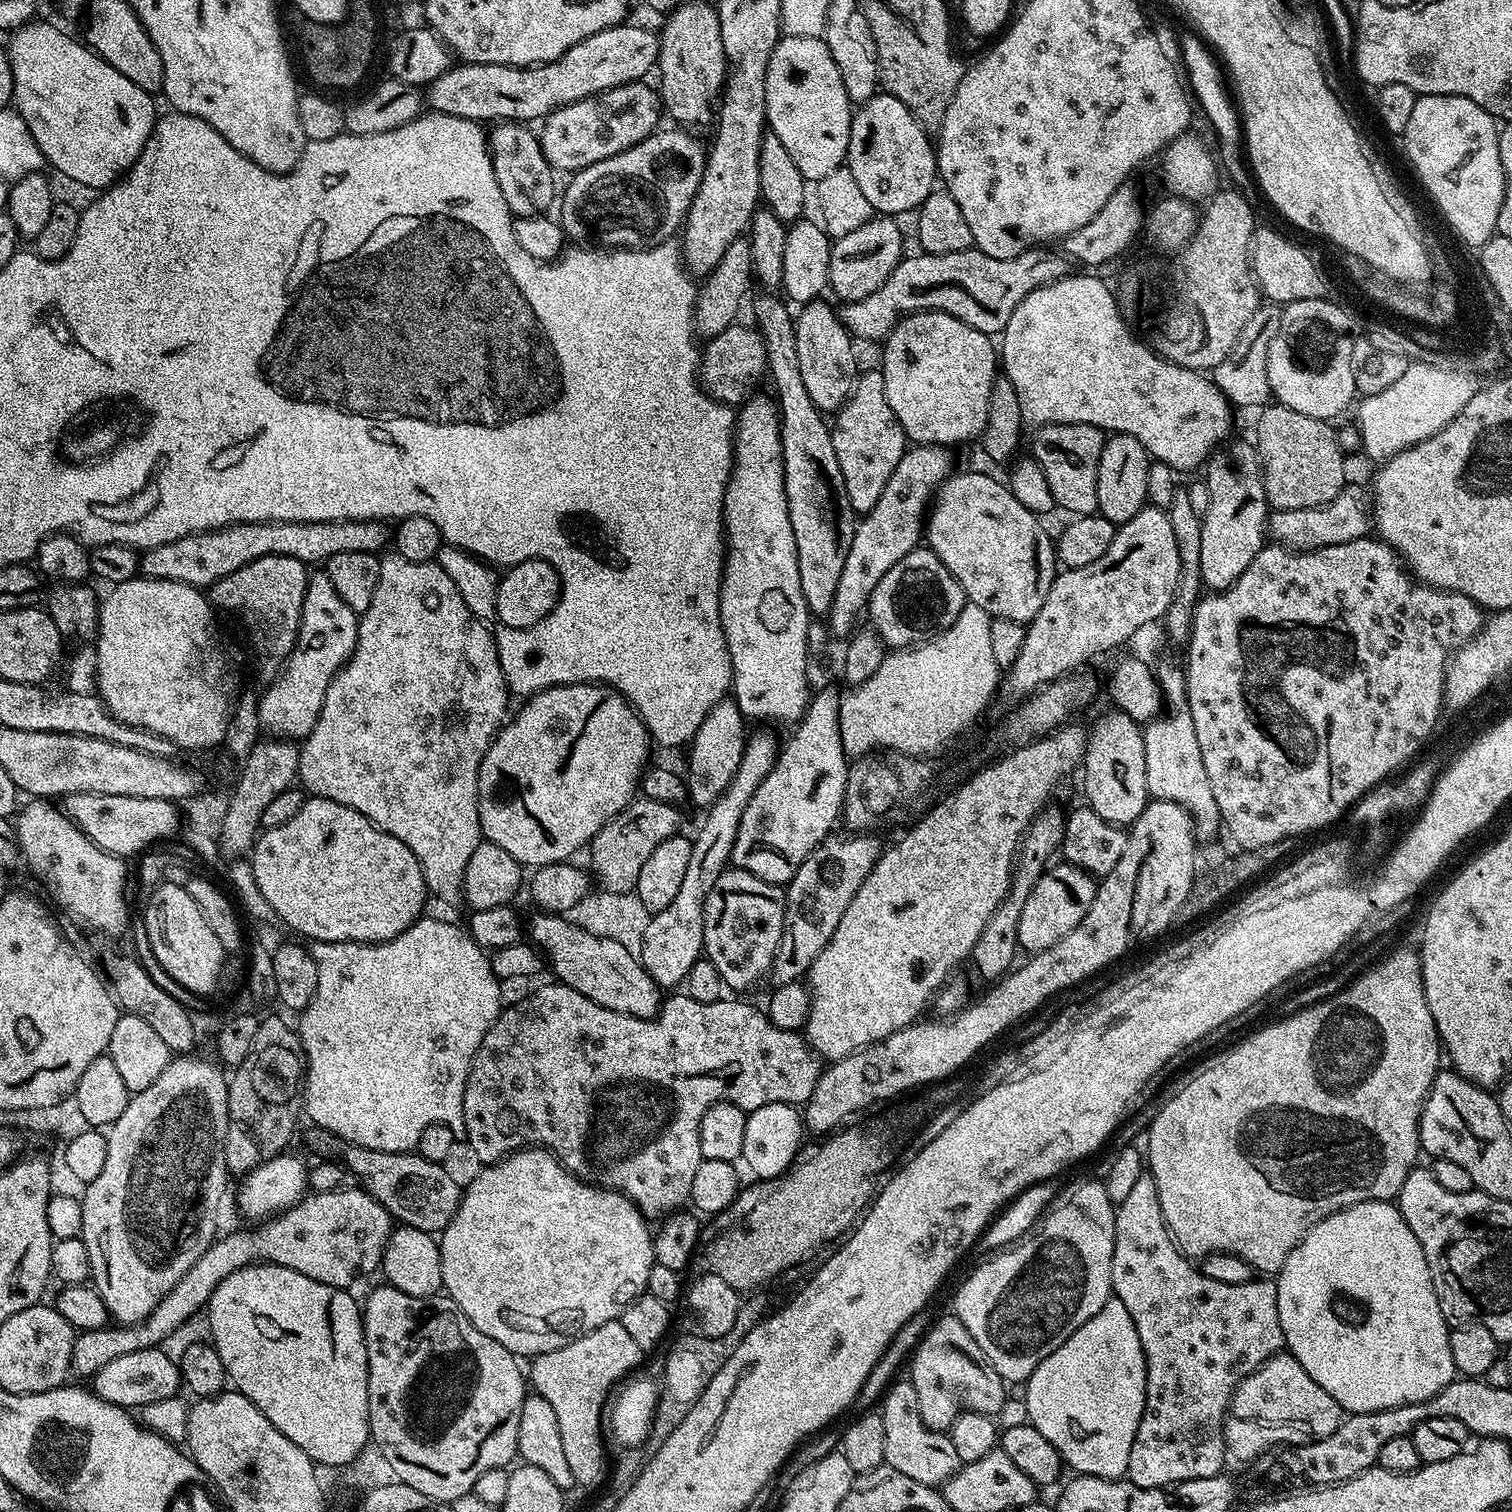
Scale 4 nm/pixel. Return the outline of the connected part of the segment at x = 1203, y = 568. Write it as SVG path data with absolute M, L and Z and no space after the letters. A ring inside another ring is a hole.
M1232 443L1217 448L1206 461L1210 506L1202 514L1200 579L1208 590L1230 588L1266 544L1270 505L1266 498L1260 453L1251 443Z

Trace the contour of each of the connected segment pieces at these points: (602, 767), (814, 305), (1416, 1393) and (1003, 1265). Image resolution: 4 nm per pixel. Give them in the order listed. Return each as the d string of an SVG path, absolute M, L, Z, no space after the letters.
M563 684L547 688L541 692L535 692L523 701L524 704L497 732L492 744L486 750L486 754L480 763L478 770L478 818L480 819L480 831L483 839L494 842L494 846L502 846L510 858L514 858L521 866L527 866L535 870L545 868L547 864L558 864L572 858L572 855L580 847L591 845L592 839L624 809L632 803L642 784L642 777L649 767L648 744L650 737L648 728L640 720L639 714L633 710L628 699L621 692L606 684Z
M817 298L805 303L795 315L795 341L798 351L799 373L807 393L823 412L839 411L848 399L858 376L854 360L851 333L840 321L839 313Z
M1367 1200L1361 1204L1352 1204L1318 1222L1304 1235L1302 1242L1298 1242L1294 1250L1290 1250L1274 1283L1278 1294L1278 1322L1282 1322L1284 1348L1298 1361L1302 1370L1306 1370L1306 1374L1310 1374L1310 1378L1314 1378L1314 1382L1318 1382L1318 1386L1322 1386L1322 1390L1326 1390L1326 1394L1330 1394L1330 1398L1334 1398L1334 1402L1340 1404L1345 1413L1377 1412L1397 1408L1403 1404L1417 1404L1429 1400L1434 1394L1441 1392L1450 1381L1457 1379L1454 1354L1450 1354L1450 1326L1444 1320L1442 1306L1438 1306L1438 1294L1434 1290L1426 1254L1422 1254L1422 1246L1418 1238L1414 1238L1414 1230L1410 1230L1406 1218L1402 1218L1395 1203L1386 1200Z
M1099 1179L1072 1184L1056 1196L1038 1230L1015 1246L989 1255L985 1264L978 1265L961 1282L956 1292L954 1315L960 1319L962 1326L966 1326L966 1330L970 1330L970 1338L978 1342L982 1354L986 1354L1004 1381L1027 1381L1028 1375L1050 1353L1058 1350L1058 1346L1062 1346L1062 1342L1066 1342L1078 1326L1094 1318L1094 1314L1098 1314L1112 1296L1115 1221L1116 1205Z

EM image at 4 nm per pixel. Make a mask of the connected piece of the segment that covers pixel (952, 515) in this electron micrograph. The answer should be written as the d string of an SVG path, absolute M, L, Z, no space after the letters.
M960 472L948 477L936 493L926 517L926 544L954 574L962 586L967 603L982 606L993 618L1010 618L1027 625L1042 610L1046 594L1058 571L1057 549L1049 529L1037 513L1026 510L1011 487L984 472Z

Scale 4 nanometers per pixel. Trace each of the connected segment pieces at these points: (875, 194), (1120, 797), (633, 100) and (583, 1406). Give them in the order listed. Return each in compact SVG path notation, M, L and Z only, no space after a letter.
M877 94L853 111L850 126L850 142L846 166L850 174L854 174L854 182L858 182L858 190L870 202L873 213L895 218L900 211L919 209L926 197L934 191L938 184L936 170L936 149L924 125L919 124L914 114L898 98L887 94Z
M1111 710L1096 725L1090 728L1090 737L1087 739L1082 761L1084 772L1084 796L1087 807L1094 810L1106 822L1131 826L1142 814L1142 810L1149 802L1148 787L1146 786L1146 746L1141 725L1131 720L1124 712Z
M648 82L635 84L623 84L617 88L611 88L605 92L599 92L597 96L587 96L573 104L567 104L561 108L555 108L543 121L542 129L538 132L542 154L552 165L553 169L567 174L575 174L580 169L590 166L599 160L610 158L638 142L642 142L647 136L657 131L660 116L662 117L662 105L655 87Z
M611 1320L594 1330L590 1330L584 1336L579 1336L574 1342L562 1346L558 1350L550 1350L546 1354L535 1357L531 1361L532 1376L530 1372L530 1384L534 1387L535 1395L546 1398L558 1417L558 1431L562 1433L562 1447L570 1466L570 1474L574 1474L576 1484L584 1488L596 1488L605 1483L606 1473L610 1464L604 1461L606 1445L604 1434L601 1431L601 1416L605 1403L610 1393L617 1387L628 1373L639 1368L642 1364L642 1353L630 1338L626 1326L622 1326L619 1320Z

